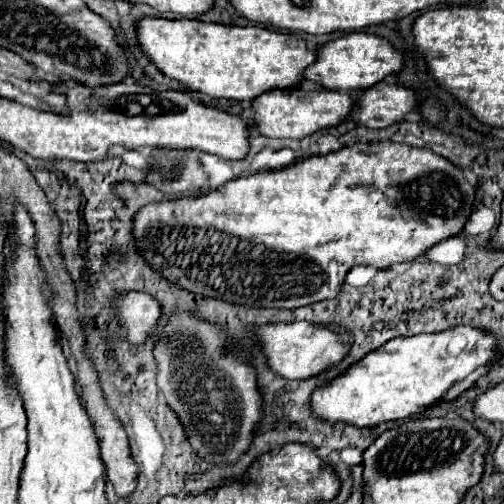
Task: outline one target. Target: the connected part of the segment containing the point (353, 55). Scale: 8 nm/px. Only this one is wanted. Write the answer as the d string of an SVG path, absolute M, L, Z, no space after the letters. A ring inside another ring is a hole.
M355 32L355 34L347 34L319 46L317 60L305 68L303 76L307 80L321 84L325 90L333 90L333 92L335 90L361 90L399 72L401 62L403 62L401 54L397 54L393 46L385 42L383 38L365 34L365 32Z

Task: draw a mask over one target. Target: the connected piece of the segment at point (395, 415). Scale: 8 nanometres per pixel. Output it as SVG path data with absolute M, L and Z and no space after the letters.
M471 326L449 328L439 334L417 334L413 338L393 338L381 348L363 356L357 364L351 364L343 374L319 386L311 394L311 412L319 420L329 424L353 424L353 426L377 426L389 420L407 420L409 416L423 412L437 400L455 400L463 390L471 388L481 376L487 374L497 354L497 340L483 330Z

